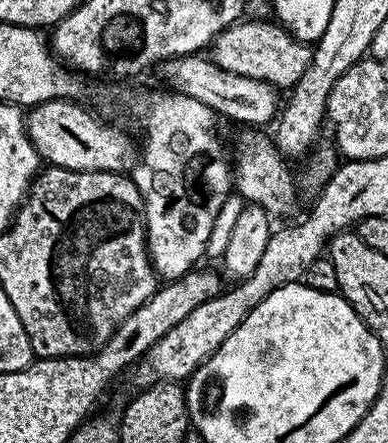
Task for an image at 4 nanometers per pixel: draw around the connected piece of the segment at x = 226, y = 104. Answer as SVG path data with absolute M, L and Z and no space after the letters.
M195 53L165 60L165 62L161 64L160 70L162 70L162 75L166 78L167 83L172 86L169 88L172 88L177 94L187 95L196 101L200 101L204 105L208 105L219 116L227 115L230 119L236 119L242 123L240 125L266 125L262 123L268 122L270 118L272 118L271 120L275 118L276 112L280 107L280 99L278 103L279 92L271 83L265 83L259 79L244 77L236 73L228 73L224 69L216 66L213 58L206 56L205 59L204 56L205 54Z

